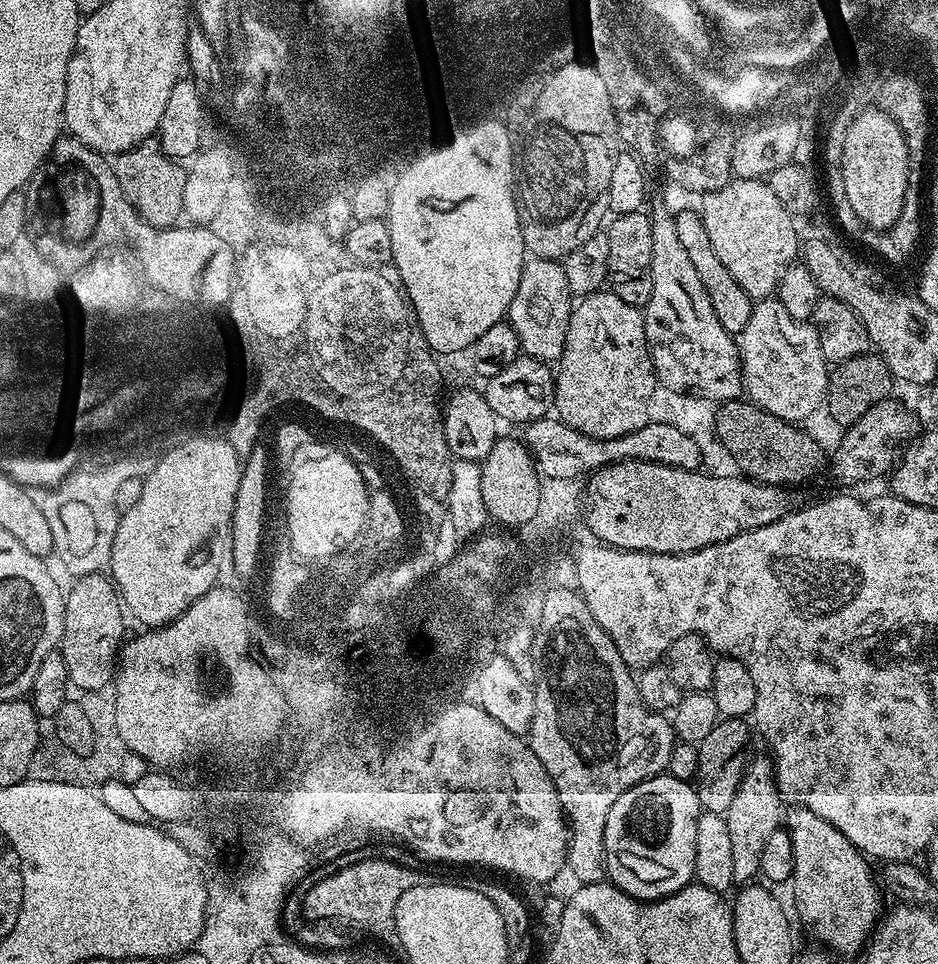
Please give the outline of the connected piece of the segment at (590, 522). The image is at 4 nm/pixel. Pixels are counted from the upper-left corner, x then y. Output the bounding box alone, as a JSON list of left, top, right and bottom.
[582,460,793,556]

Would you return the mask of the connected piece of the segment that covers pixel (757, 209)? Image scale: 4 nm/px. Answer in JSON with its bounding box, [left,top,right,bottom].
[699,180,798,301]

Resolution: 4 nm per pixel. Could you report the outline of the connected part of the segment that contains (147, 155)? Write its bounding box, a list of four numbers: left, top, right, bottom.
[114,138,186,228]

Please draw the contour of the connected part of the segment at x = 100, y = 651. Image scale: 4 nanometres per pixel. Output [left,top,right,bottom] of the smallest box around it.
[58,572,126,692]

